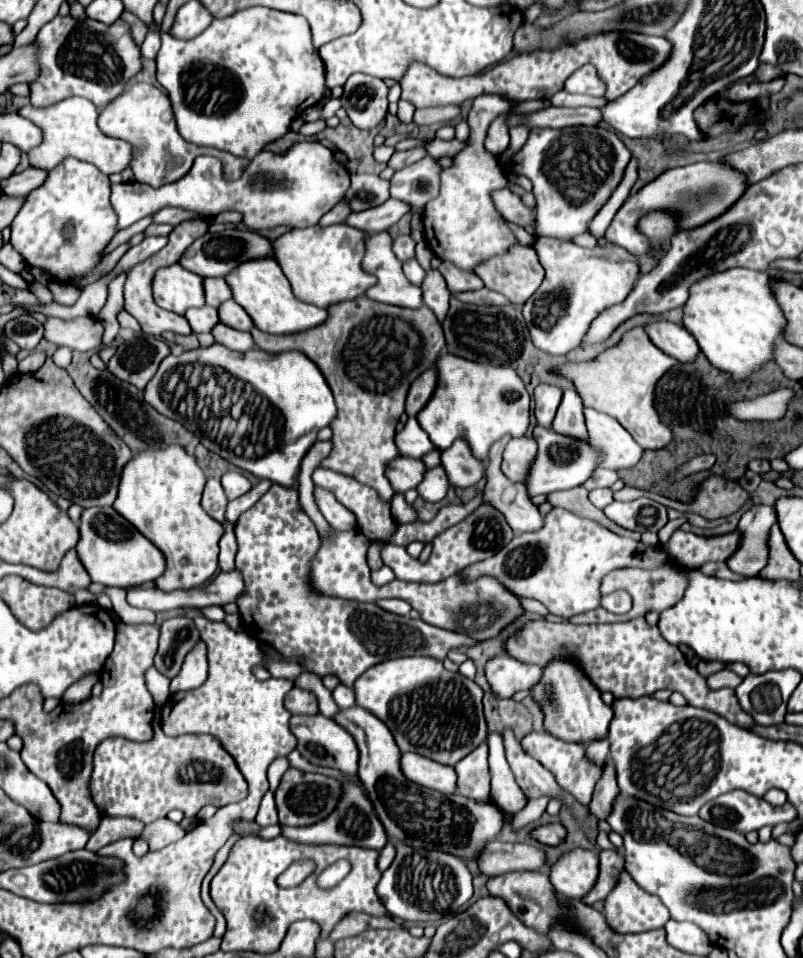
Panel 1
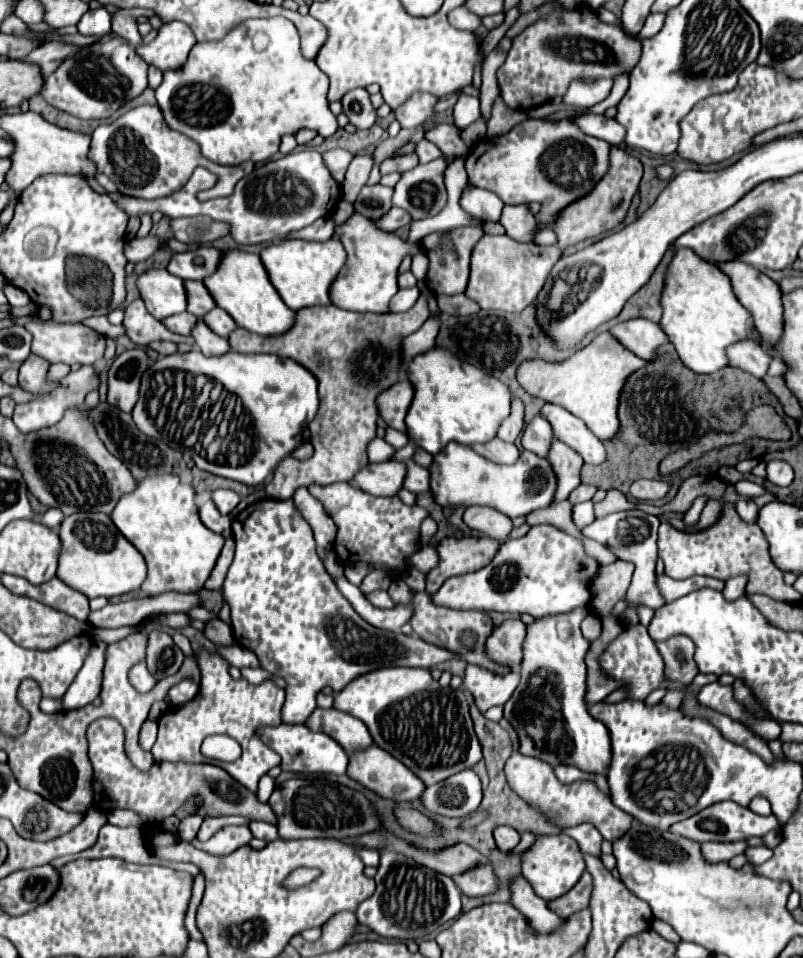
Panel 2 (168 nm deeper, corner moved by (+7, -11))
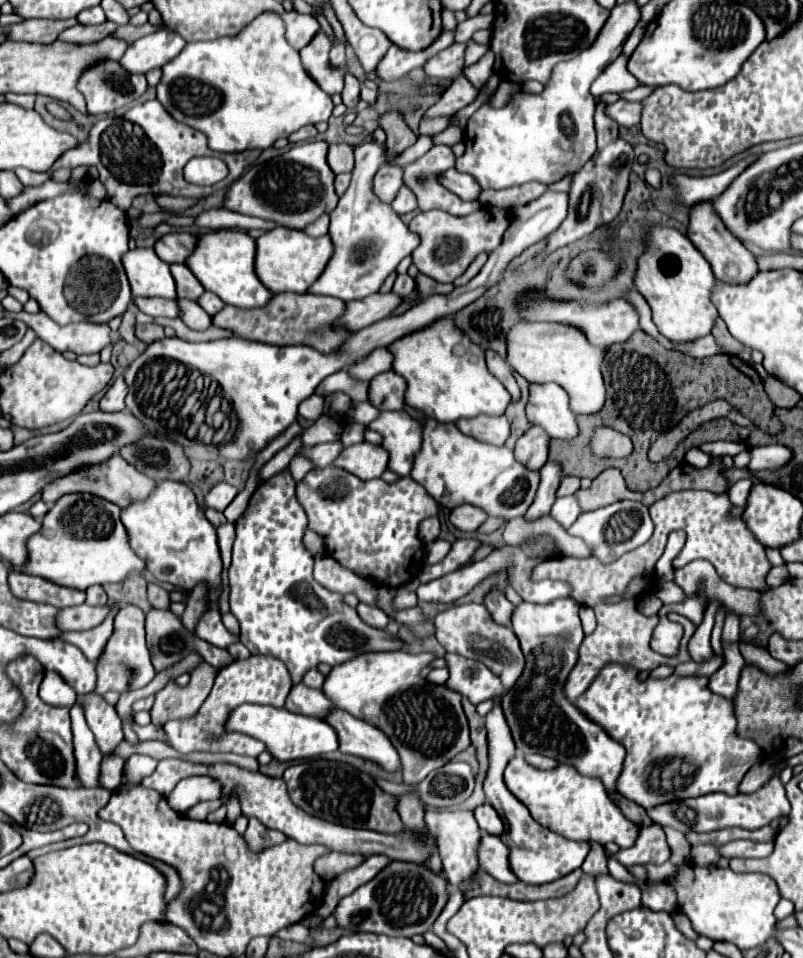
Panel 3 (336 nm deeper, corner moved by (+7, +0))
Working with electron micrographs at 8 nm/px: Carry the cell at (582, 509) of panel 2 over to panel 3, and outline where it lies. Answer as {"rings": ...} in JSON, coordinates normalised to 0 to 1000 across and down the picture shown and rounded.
{"rings":[[[709,517],[709,519],[699,519],[691,523],[689,531],[686,531],[686,538],[706,552],[711,550],[711,546],[721,540],[724,535],[724,529],[719,527],[719,519],[716,517]]]}

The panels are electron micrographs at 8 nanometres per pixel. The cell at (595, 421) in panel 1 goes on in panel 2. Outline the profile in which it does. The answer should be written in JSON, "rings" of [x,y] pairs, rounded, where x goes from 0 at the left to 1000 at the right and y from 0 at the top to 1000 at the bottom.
{"rings":[[[679,422],[674,426],[674,434],[686,443],[689,457],[721,472],[731,484],[748,484],[753,480],[753,466],[748,459],[743,459],[729,441],[714,434],[709,428],[694,422]]]}

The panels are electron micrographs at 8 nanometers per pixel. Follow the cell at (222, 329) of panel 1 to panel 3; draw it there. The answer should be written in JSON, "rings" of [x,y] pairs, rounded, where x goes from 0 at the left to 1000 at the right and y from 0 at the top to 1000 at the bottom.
{"rings":[[[223,312],[223,320],[225,320],[225,335],[243,343],[243,346],[255,346],[265,339],[265,333],[243,316],[243,314],[230,314],[230,312]]]}

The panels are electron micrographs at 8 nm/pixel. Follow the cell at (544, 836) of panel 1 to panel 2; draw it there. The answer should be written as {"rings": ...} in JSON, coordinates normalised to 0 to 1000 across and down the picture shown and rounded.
{"rings":[[[619,862],[614,866],[614,875],[616,875],[619,885],[624,885],[624,889],[631,889],[631,887],[641,885],[644,879],[646,879],[646,871],[636,862]]]}

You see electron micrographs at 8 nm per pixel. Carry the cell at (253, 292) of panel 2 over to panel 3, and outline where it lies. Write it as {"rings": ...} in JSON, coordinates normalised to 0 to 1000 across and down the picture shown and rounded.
{"rings":[[[263,241],[248,245],[248,256],[230,277],[235,277],[250,297],[268,306],[278,316],[300,323],[320,323],[333,318],[340,306],[323,293],[318,285],[318,262],[318,249],[313,249],[305,241]]]}

